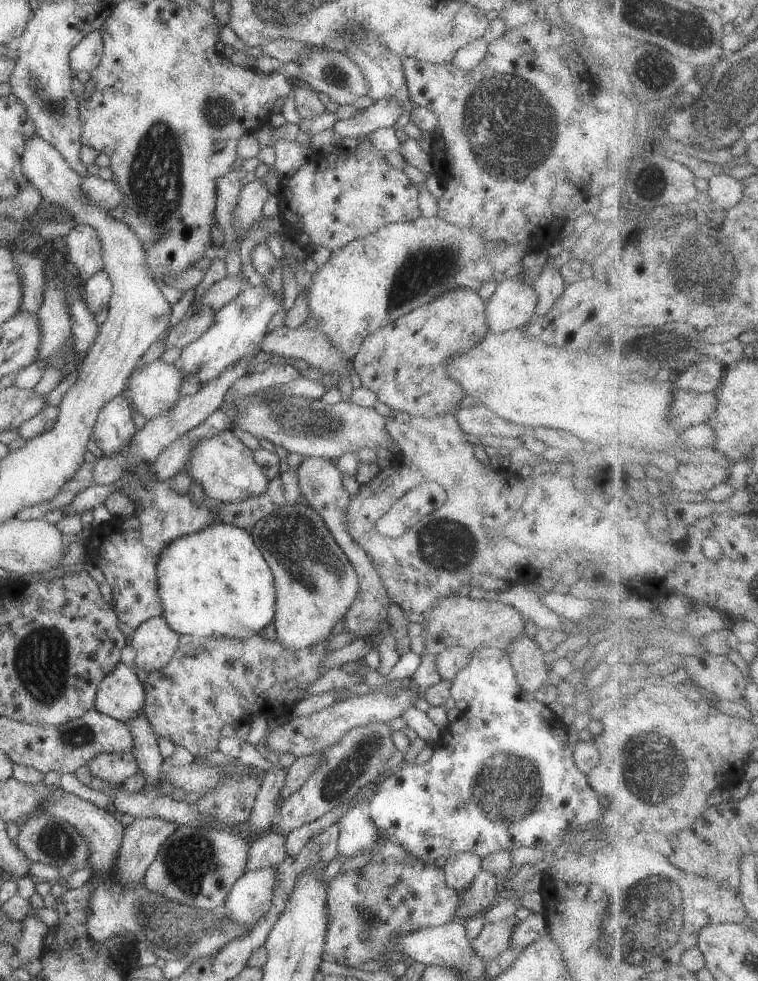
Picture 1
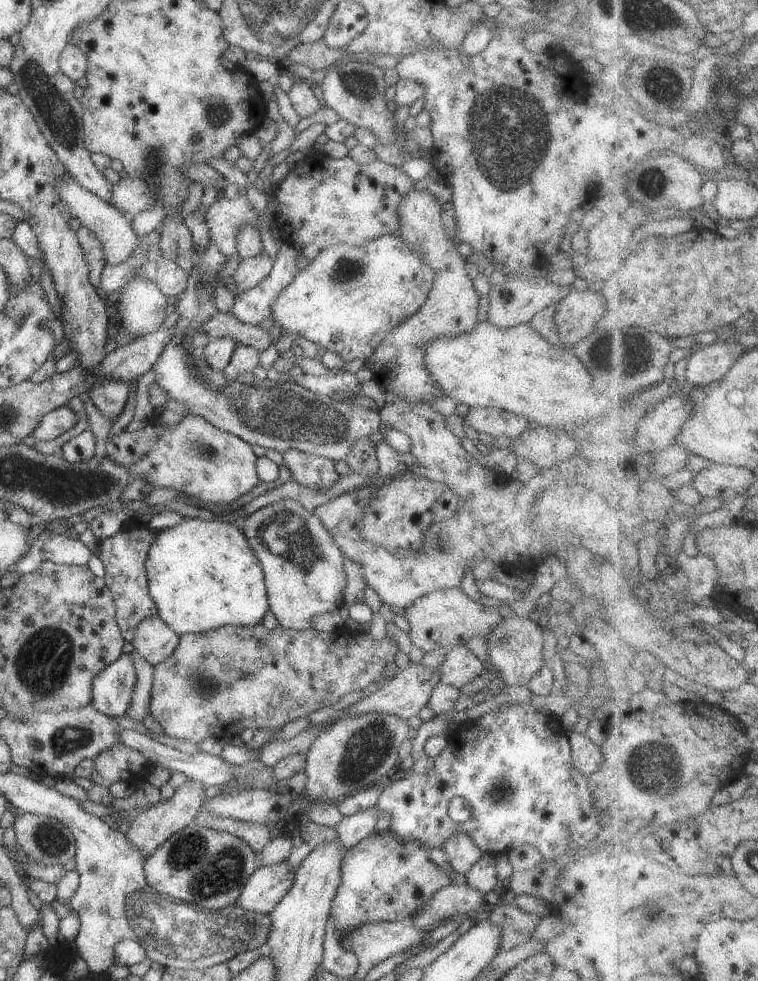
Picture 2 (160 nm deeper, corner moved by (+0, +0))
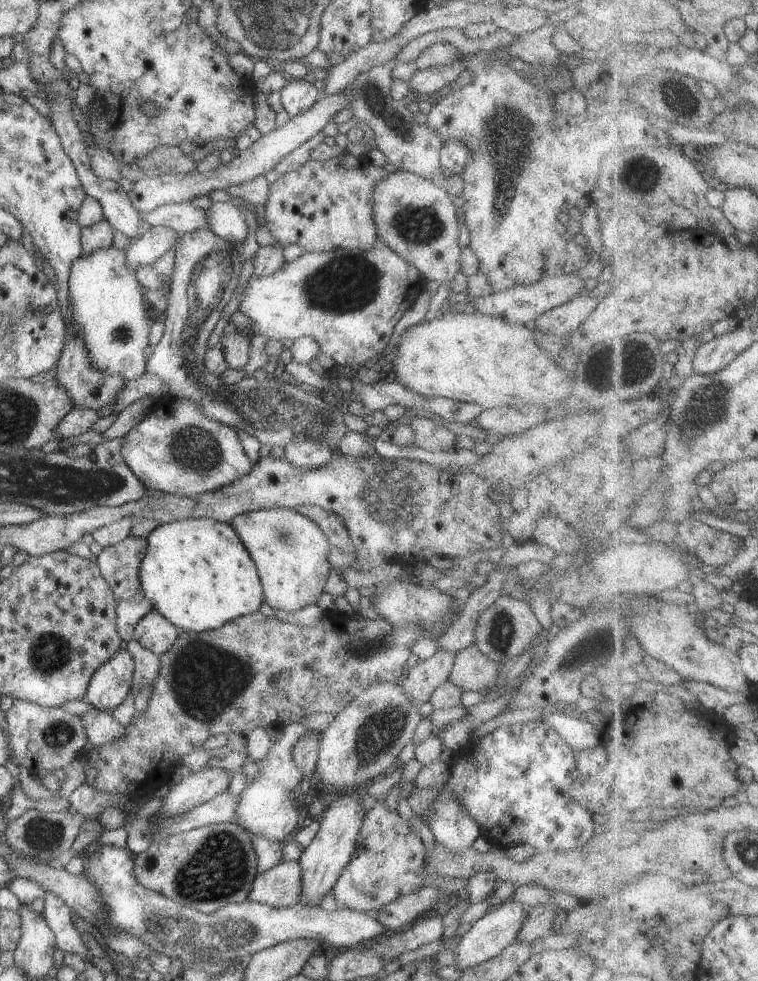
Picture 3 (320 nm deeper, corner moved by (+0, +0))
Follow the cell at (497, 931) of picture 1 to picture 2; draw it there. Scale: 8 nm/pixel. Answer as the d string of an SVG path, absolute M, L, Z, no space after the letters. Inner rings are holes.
M511 904L496 907L488 920L500 928L500 951L507 951L530 941L542 917Z

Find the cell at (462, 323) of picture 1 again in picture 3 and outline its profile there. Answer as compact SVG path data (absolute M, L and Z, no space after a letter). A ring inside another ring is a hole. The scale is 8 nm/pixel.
M400 170L380 180L374 188L374 222L379 240L418 268L425 281L441 281L449 287L461 270L465 238L464 227L457 220L460 211L452 198L439 181Z

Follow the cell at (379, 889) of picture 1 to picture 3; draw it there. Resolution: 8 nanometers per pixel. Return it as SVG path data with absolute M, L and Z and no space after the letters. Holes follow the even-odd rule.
M379 798L368 814L365 815L360 828L356 849L352 860L344 866L338 882L333 886L335 898L341 908L360 912L378 914L378 910L400 896L406 896L424 887L444 889L458 893L466 888L466 880L452 882L448 876L436 876L426 880L422 868L426 862L426 849L422 840L416 835L411 824L384 806Z

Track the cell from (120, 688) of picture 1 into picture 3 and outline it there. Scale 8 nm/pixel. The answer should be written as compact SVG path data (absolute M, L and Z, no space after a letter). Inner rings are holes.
M123 646L92 674L82 701L100 711L114 712L131 692L134 670L134 660Z

